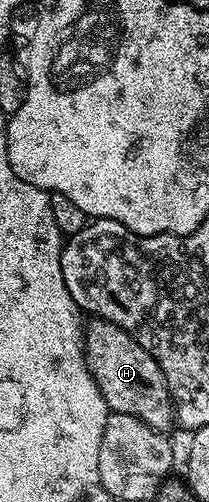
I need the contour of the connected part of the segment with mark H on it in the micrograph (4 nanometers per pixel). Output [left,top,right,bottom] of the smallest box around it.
[84,319,175,433]

